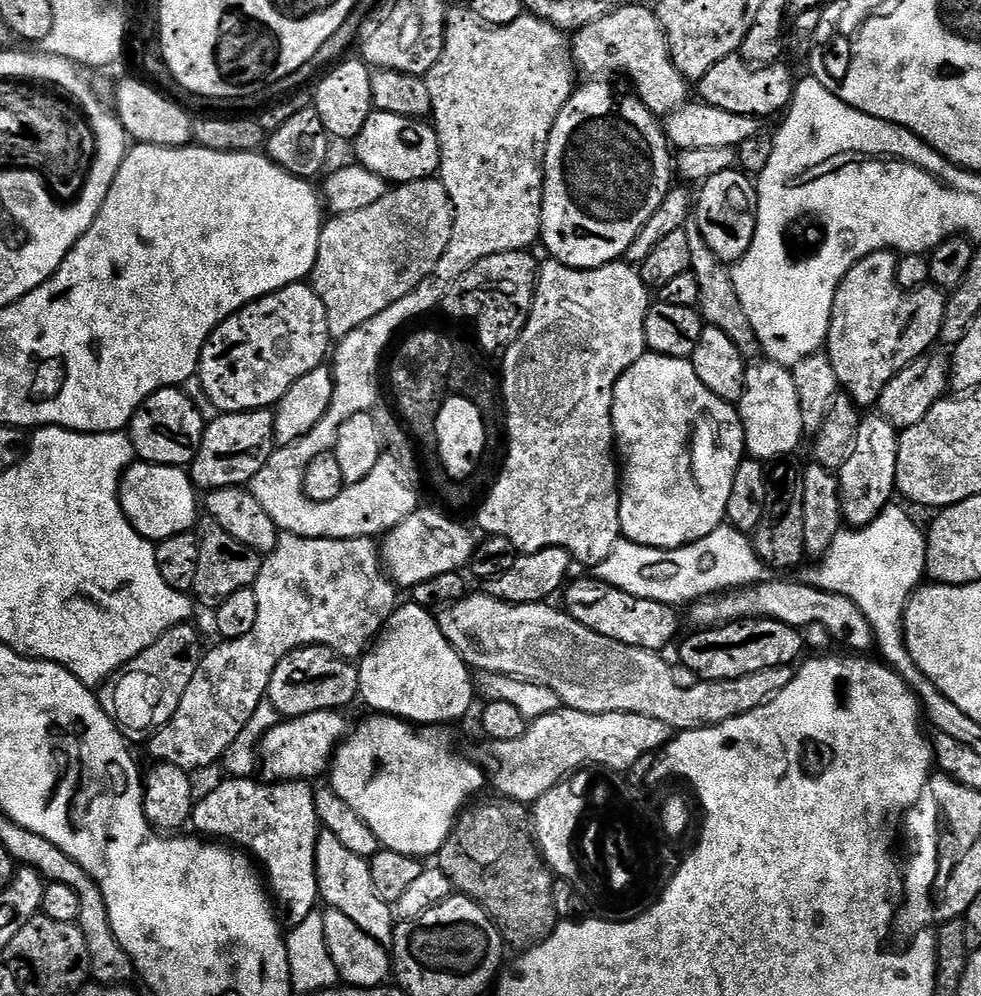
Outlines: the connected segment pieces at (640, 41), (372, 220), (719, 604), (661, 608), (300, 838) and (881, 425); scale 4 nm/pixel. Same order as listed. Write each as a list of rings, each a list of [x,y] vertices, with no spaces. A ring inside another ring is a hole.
[[[628,4],[625,8],[610,10],[598,22],[590,22],[590,26],[580,28],[571,37],[570,47],[572,50],[572,62],[577,73],[585,72],[588,78],[608,78],[615,72],[621,72],[624,76],[632,79],[635,95],[640,97],[647,108],[657,118],[667,118],[689,103],[689,81],[684,79],[683,74],[674,66],[670,46],[662,26],[658,22],[655,11],[644,4]]]
[[[438,178],[395,185],[385,196],[378,198],[378,202],[374,202],[374,206],[366,206],[366,210],[354,210],[354,214],[342,214],[341,216],[332,216],[325,219],[318,238],[318,258],[312,267],[310,283],[312,289],[318,294],[318,298],[322,298],[322,306],[326,306],[326,322],[330,326],[330,334],[333,341],[339,342],[343,340],[354,330],[361,328],[367,320],[374,318],[374,314],[382,314],[382,310],[386,310],[386,306],[394,306],[394,302],[406,298],[406,294],[413,292],[427,276],[431,276],[434,269],[438,266],[438,258],[442,258],[442,254],[446,254],[446,246],[450,246],[451,233],[452,203],[446,194],[446,186]]]
[[[764,580],[748,588],[733,589],[718,596],[705,597],[695,601],[689,609],[695,627],[717,627],[722,624],[736,623],[737,620],[771,619],[803,629],[808,624],[822,624],[835,645],[842,645],[847,651],[866,654],[875,647],[875,636],[869,620],[852,599],[845,595],[822,591],[815,585],[790,580]]]
[[[595,578],[574,580],[563,589],[563,611],[567,612],[569,616],[573,616],[578,622],[582,622],[582,626],[594,630],[594,634],[602,634],[606,638],[614,638],[626,646],[650,650],[657,654],[663,653],[665,651],[663,648],[672,639],[675,641],[681,635],[680,616],[676,613],[679,611],[673,605],[638,598],[634,594],[626,594],[622,590],[610,586],[605,580]]]
[[[256,778],[227,779],[214,785],[201,800],[199,797],[193,803],[191,827],[196,827],[195,831],[201,837],[219,838],[247,853],[266,877],[279,919],[289,929],[294,929],[306,922],[310,913],[317,911],[320,894],[316,881],[316,840],[320,837],[322,825],[316,813],[316,793],[313,785],[306,780],[261,782],[259,779],[256,781]]]
[[[879,414],[865,415],[858,426],[858,442],[854,442],[854,454],[846,466],[839,470],[841,514],[843,523],[849,529],[864,528],[882,510],[893,503],[892,496],[897,495],[896,475],[898,474],[898,446],[900,432],[886,418]]]

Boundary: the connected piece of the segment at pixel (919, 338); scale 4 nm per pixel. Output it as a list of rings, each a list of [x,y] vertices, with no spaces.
[[[889,250],[886,252],[875,252],[874,254],[870,254],[866,258],[859,260],[858,263],[856,263],[856,265],[842,278],[842,282],[836,291],[834,306],[832,307],[832,317],[830,318],[828,338],[826,341],[826,355],[830,358],[830,366],[838,378],[841,389],[843,389],[847,396],[849,396],[857,406],[864,410],[868,410],[867,408],[870,407],[871,404],[873,407],[873,405],[879,401],[882,390],[886,386],[886,382],[893,380],[902,369],[908,367],[909,364],[914,363],[919,356],[925,355],[925,353],[931,349],[928,347],[930,347],[932,343],[937,343],[937,341],[940,340],[940,331],[942,330],[942,322],[944,321],[944,304],[940,302],[938,302],[938,304],[920,304],[920,298],[922,298],[920,292],[902,291],[896,281],[897,259],[897,253]]]

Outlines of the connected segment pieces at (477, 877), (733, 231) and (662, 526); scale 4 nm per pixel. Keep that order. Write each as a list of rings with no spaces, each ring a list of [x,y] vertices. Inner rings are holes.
[[[501,799],[500,804],[476,803],[469,803],[457,816],[450,838],[446,838],[446,842],[440,847],[438,866],[444,871],[446,878],[450,878],[453,889],[459,895],[470,897],[475,904],[486,910],[509,949],[535,948],[552,935],[558,917],[552,893],[554,873],[536,846],[536,837],[530,827],[529,809],[517,804],[515,800]]]
[[[740,170],[714,174],[714,178],[704,181],[699,192],[694,204],[694,223],[706,246],[710,246],[710,250],[722,261],[735,262],[742,259],[750,250],[750,242],[754,242],[756,229],[758,198],[753,177]]]
[[[645,354],[634,362],[618,378],[614,386],[614,402],[612,403],[612,428],[616,431],[615,447],[618,449],[619,459],[622,461],[622,479],[620,482],[620,531],[623,539],[632,540],[647,548],[680,548],[684,544],[693,544],[695,540],[706,538],[706,534],[713,532],[725,523],[730,502],[730,490],[734,490],[734,474],[738,466],[746,458],[744,447],[744,427],[740,421],[740,413],[733,405],[722,398],[718,398],[706,386],[702,386],[702,378],[694,370],[691,359],[679,360],[669,356]]]

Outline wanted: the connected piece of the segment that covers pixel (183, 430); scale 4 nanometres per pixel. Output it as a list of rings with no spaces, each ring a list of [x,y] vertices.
[[[179,387],[163,388],[146,398],[132,415],[126,432],[132,438],[132,451],[145,464],[165,464],[171,468],[191,465],[204,437],[206,423],[194,402]]]

